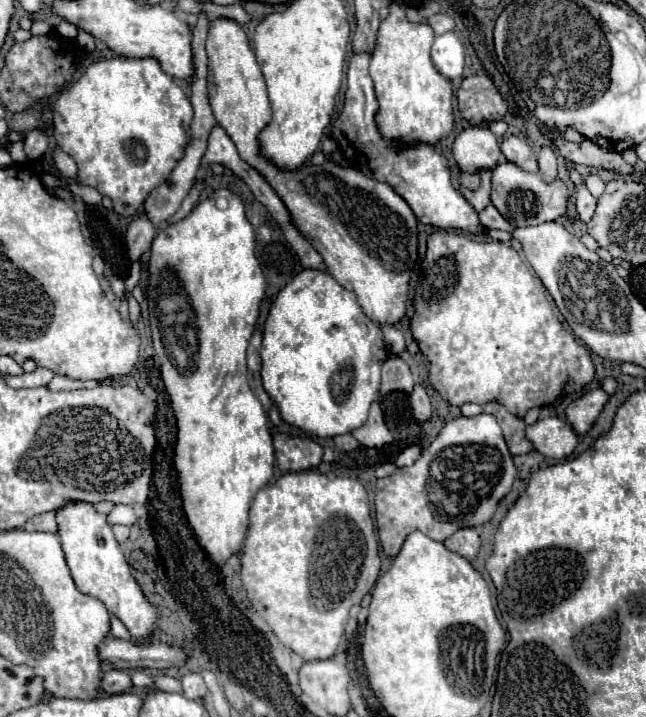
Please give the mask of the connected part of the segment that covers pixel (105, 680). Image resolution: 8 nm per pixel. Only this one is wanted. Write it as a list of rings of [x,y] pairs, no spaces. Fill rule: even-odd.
[[[108,670],[102,676],[100,686],[106,694],[120,694],[120,692],[126,692],[132,686],[132,680],[124,670]]]

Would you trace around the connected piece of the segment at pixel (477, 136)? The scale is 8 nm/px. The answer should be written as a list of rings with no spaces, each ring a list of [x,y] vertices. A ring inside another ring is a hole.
[[[480,124],[464,128],[456,136],[452,152],[460,170],[482,170],[496,166],[500,146],[494,132],[486,124]]]

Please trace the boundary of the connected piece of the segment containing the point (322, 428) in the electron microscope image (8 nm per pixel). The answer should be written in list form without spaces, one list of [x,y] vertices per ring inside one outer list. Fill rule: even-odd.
[[[304,268],[276,296],[270,306],[262,340],[262,382],[270,398],[278,404],[282,418],[320,438],[348,434],[360,428],[370,404],[378,398],[380,362],[388,358],[388,348],[380,326],[376,326],[356,302],[356,294],[342,288],[328,272]]]

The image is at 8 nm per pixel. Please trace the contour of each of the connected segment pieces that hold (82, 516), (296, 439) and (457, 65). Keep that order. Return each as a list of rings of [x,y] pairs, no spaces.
[[[66,502],[56,510],[58,536],[66,556],[66,564],[80,592],[100,598],[110,614],[118,616],[128,632],[136,638],[146,638],[156,630],[158,610],[146,602],[142,590],[130,574],[130,566],[112,534],[112,526],[106,514],[96,512],[94,504],[88,502]]]
[[[276,432],[274,450],[282,472],[308,470],[318,466],[322,460],[322,446],[308,436],[290,436],[286,432]]]
[[[448,32],[442,36],[436,36],[432,44],[432,62],[436,70],[446,76],[448,80],[460,78],[464,72],[464,48],[456,32]]]

